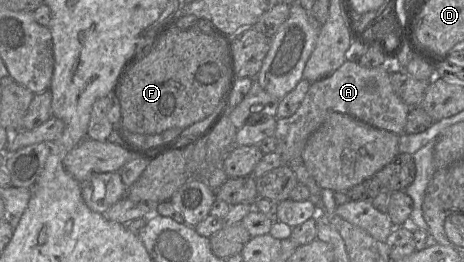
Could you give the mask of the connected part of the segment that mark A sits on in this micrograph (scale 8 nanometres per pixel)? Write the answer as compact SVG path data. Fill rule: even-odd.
M346 60L331 75L312 82L296 112L286 118L279 118L274 137L277 140L276 152L281 156L283 165L289 166L296 174L298 183L305 185L311 193L311 200L320 207L322 188L308 172L302 160L302 153L309 137L325 122L332 113L348 114L362 122L379 129L404 133L410 107L394 92L389 63L386 66L363 67L358 62Z

